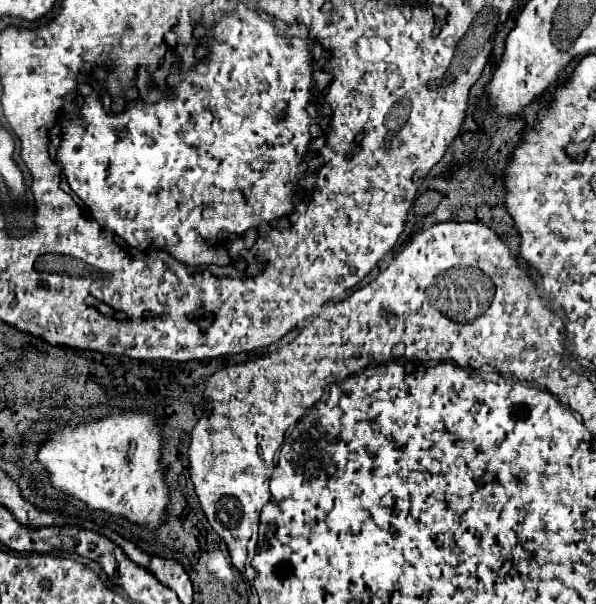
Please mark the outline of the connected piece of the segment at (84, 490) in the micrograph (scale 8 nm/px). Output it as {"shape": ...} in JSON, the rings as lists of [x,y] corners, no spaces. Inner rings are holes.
{"shape":[[[113,409],[111,417],[101,421],[93,421],[77,427],[63,427],[57,433],[51,433],[49,441],[39,449],[39,461],[49,471],[49,479],[55,489],[61,489],[93,509],[103,509],[113,515],[127,517],[129,521],[139,523],[141,527],[155,529],[165,521],[165,507],[169,503],[169,493],[163,477],[163,469],[159,465],[161,457],[161,421],[151,413],[135,413],[135,411],[119,411]]]}

